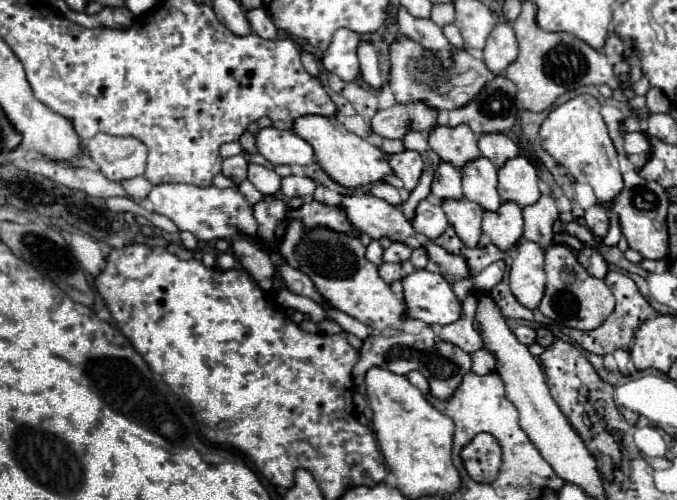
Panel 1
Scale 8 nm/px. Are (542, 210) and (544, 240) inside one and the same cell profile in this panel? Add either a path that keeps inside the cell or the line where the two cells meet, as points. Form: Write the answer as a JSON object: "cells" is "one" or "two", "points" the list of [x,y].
{"cells":"one","points":[[546,238]]}

